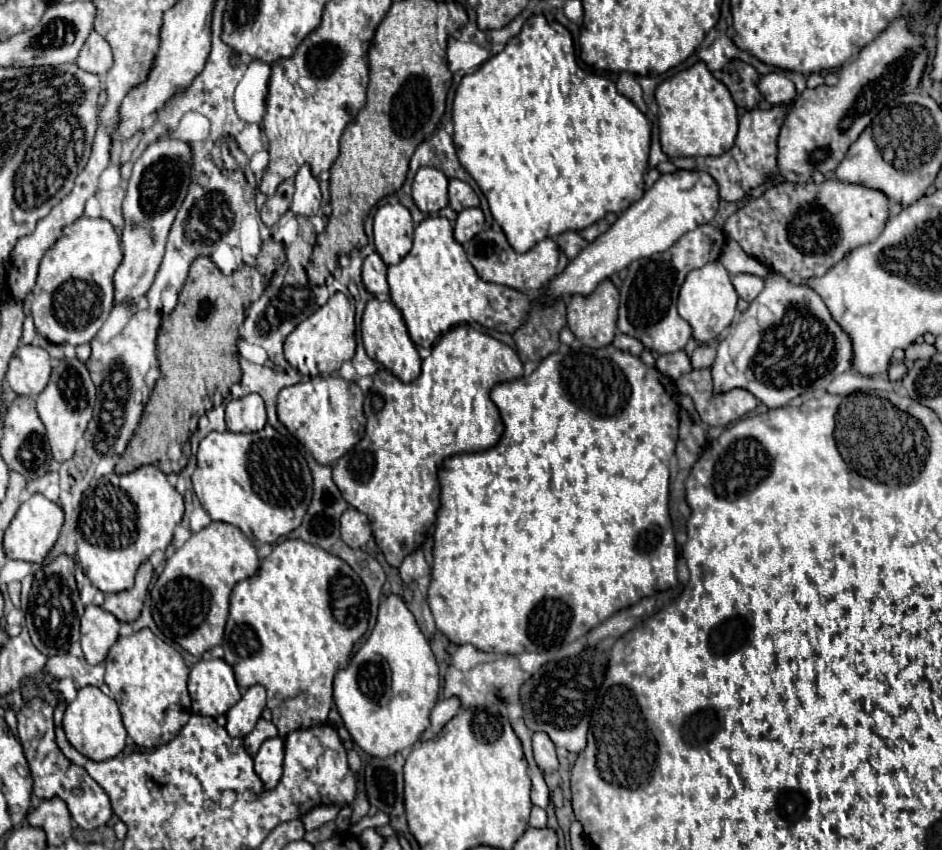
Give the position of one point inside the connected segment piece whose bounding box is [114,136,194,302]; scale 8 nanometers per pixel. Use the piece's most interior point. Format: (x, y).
(159, 182)

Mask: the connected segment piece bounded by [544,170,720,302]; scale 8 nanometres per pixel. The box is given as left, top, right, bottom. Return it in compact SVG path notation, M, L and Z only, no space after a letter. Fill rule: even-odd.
M676 170L672 174L662 174L658 182L654 182L654 186L648 188L638 202L634 202L618 216L618 220L608 228L608 232L604 232L598 240L588 244L574 260L570 260L566 272L562 272L562 276L556 276L546 286L544 300L550 302L558 296L590 294L598 282L610 278L614 272L626 268L630 262L664 252L686 232L694 230L700 224L708 224L716 216L718 204L718 184L708 172Z

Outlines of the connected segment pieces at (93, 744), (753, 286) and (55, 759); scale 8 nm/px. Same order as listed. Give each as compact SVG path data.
M80 688L74 702L68 704L64 712L64 732L68 742L86 758L94 762L104 762L118 756L126 746L126 730L118 704L114 698L106 696L100 688Z
M732 276L732 284L746 302L752 302L764 290L764 280L758 280L758 276Z
M30 698L24 702L24 706L16 712L18 718L18 738L24 746L26 760L32 770L34 778L34 794L40 800L50 800L54 796L62 798L70 810L70 816L82 830L96 830L104 826L112 818L112 804L110 796L104 792L104 788L94 782L88 772L76 764L72 764L56 746L54 740L54 722L52 722L54 708L44 698Z

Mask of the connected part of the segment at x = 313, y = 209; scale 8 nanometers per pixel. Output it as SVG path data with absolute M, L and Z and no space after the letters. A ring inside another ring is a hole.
M302 166L296 174L296 192L290 210L296 216L306 216L312 218L320 210L320 188L318 180L310 174L310 166Z

